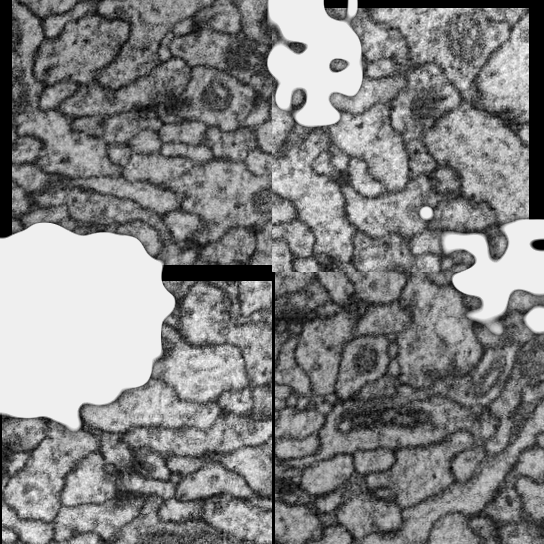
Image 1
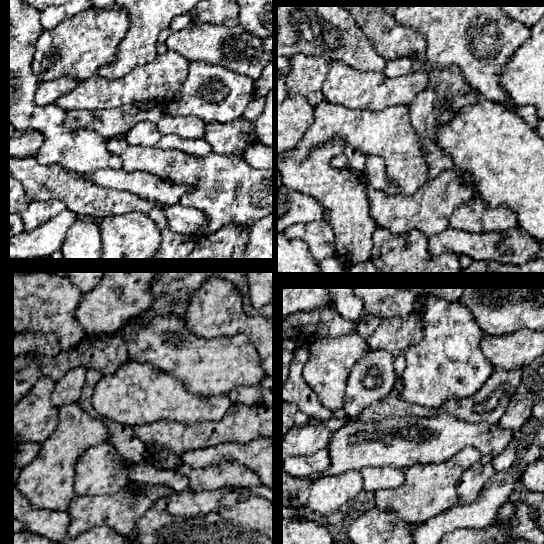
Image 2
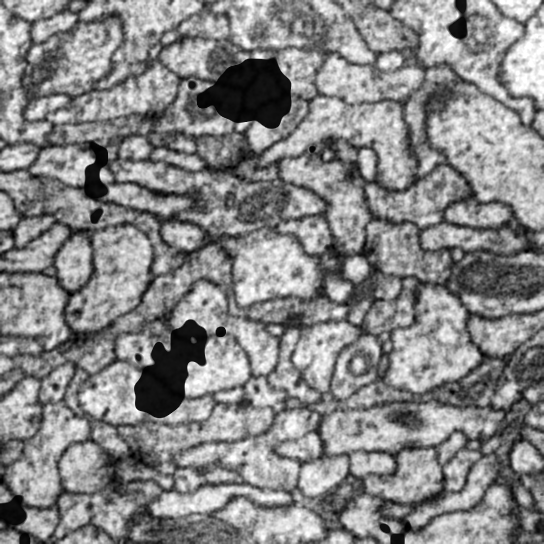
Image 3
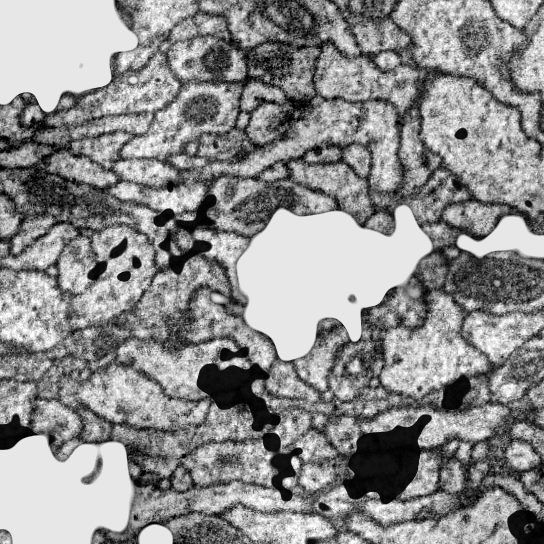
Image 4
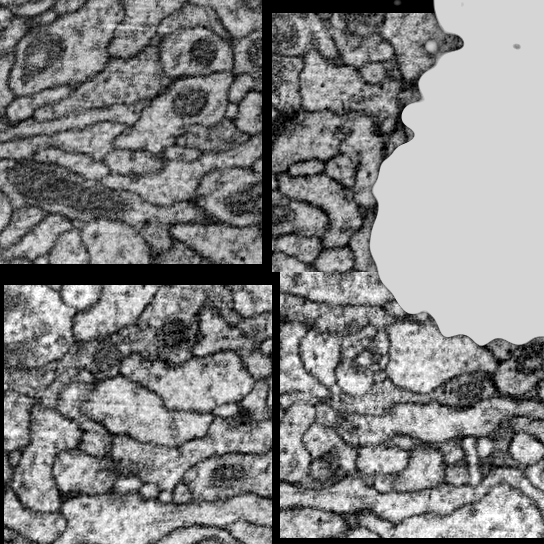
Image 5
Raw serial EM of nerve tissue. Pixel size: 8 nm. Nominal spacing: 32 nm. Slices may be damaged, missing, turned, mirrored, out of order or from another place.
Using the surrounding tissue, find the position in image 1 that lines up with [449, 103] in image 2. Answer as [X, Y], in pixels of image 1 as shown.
[429, 104]

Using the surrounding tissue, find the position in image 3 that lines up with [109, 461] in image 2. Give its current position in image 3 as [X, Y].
[96, 460]

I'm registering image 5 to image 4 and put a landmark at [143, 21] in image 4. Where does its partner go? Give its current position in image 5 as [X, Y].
[133, 13]

